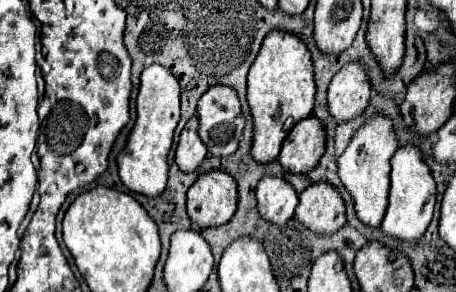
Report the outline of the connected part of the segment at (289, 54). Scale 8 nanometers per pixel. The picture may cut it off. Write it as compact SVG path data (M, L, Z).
M270 30L248 72L248 104L254 116L252 156L256 162L270 162L278 156L280 146L294 124L312 114L314 96L314 64L304 40L288 30Z

